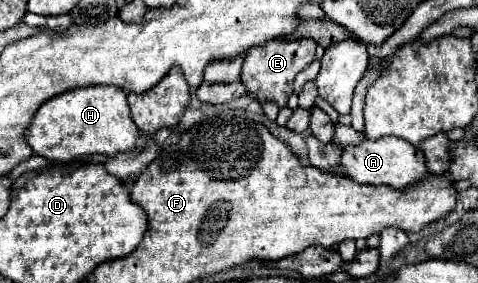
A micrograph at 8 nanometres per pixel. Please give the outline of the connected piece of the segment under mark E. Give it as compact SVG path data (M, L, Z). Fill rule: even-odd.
M268 41L260 47L252 47L246 53L240 79L258 101L274 101L278 107L284 107L292 95L294 77L315 60L315 52L314 41Z

